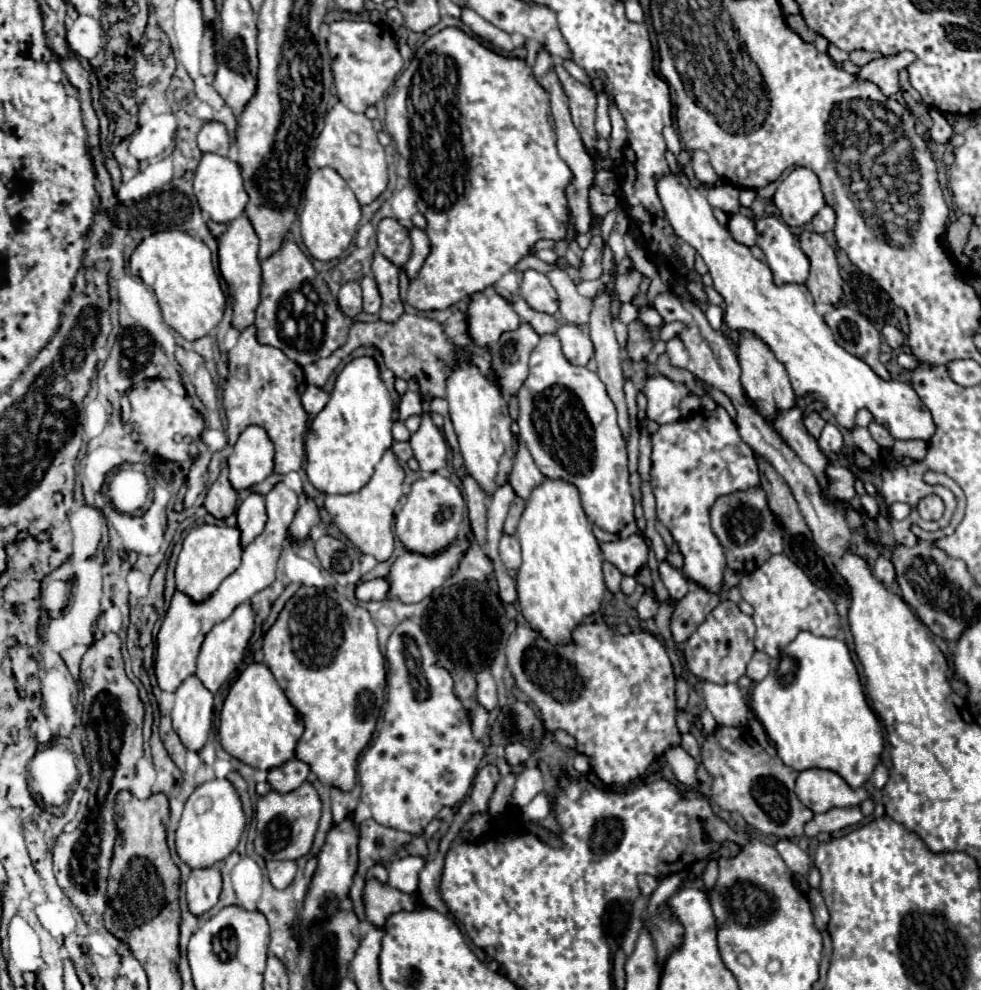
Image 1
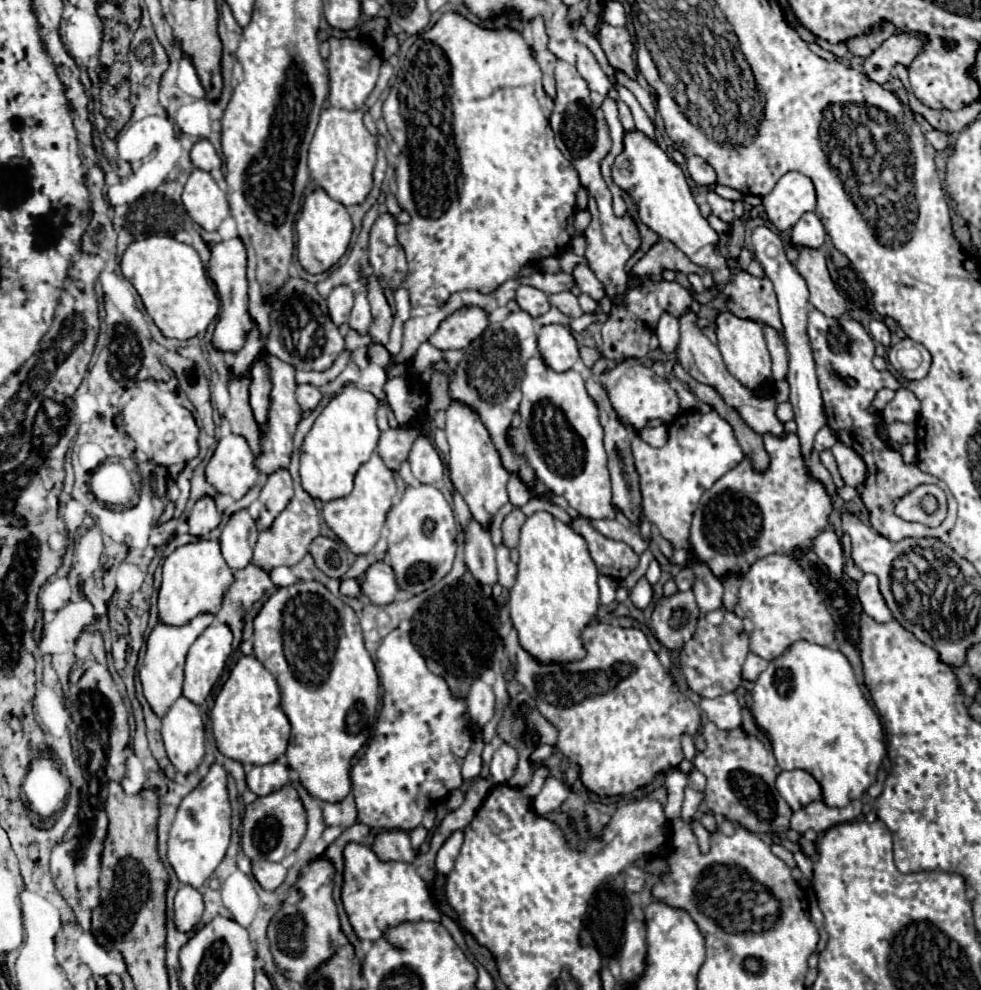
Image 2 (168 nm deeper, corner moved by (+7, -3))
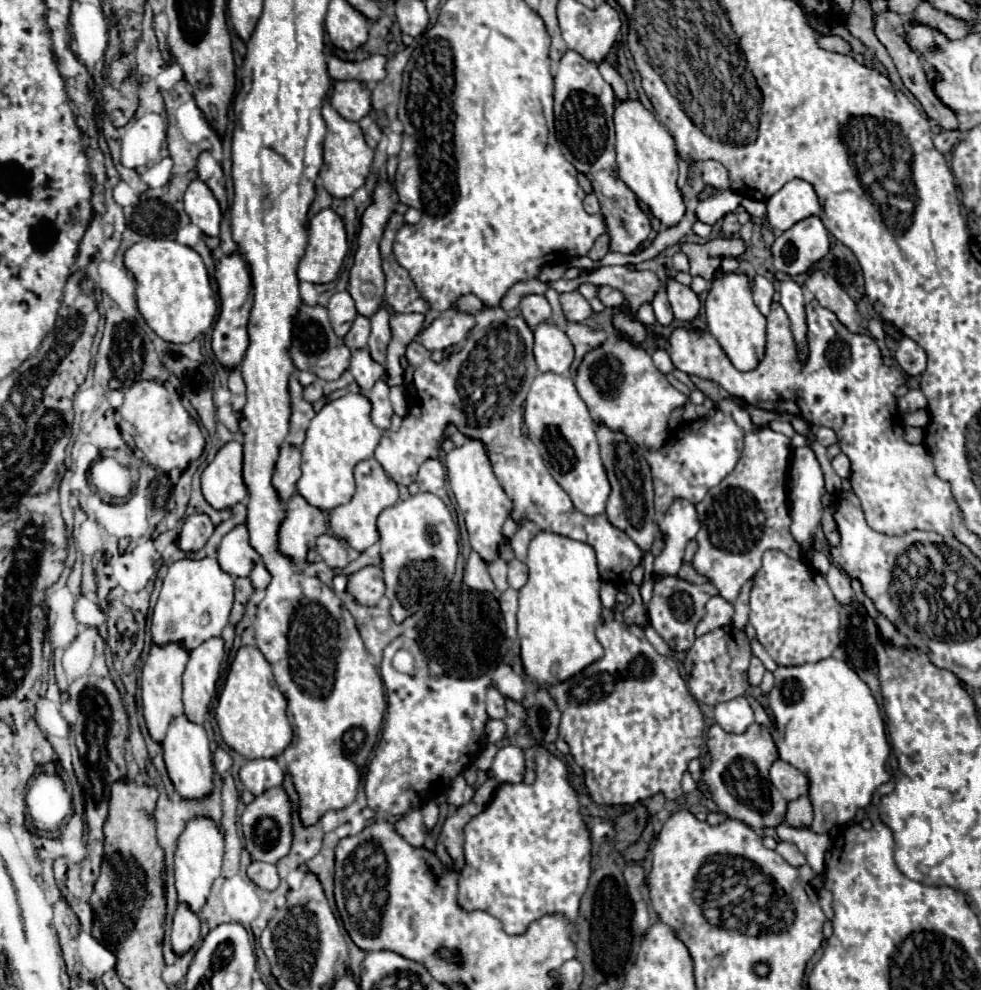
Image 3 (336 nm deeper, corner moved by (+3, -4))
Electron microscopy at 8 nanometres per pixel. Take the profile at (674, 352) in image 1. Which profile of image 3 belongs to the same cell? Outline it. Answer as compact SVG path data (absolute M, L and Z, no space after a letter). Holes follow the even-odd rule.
M657 293L655 295L655 299L653 299L653 311L655 311L655 317L657 317L659 325L669 327L673 323L673 311L669 307L669 301L667 301L665 293Z

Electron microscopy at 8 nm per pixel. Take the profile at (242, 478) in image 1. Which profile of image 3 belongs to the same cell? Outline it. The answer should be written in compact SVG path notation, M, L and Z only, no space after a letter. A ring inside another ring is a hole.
M239 441L225 443L215 459L201 475L205 499L215 509L229 509L247 499L249 491L243 481L243 445Z

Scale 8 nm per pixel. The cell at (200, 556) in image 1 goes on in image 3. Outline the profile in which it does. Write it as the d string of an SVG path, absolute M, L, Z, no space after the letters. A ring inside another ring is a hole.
M215 557L181 559L169 565L159 601L153 609L153 641L163 645L181 641L185 649L195 649L203 641L221 635L233 607L233 577L221 571Z

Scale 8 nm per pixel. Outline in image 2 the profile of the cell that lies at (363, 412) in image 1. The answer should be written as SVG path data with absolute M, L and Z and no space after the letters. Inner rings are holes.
M347 384L317 416L299 450L301 486L311 498L329 502L335 498L343 498L353 490L355 472L363 462L369 460L369 456L377 448L379 428L375 410L377 398L373 394Z

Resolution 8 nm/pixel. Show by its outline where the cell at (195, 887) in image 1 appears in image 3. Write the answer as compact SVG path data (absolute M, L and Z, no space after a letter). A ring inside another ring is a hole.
M179 903L175 917L173 917L173 931L171 931L171 943L175 953L189 951L199 941L199 929L201 921L195 911L189 911L187 903Z

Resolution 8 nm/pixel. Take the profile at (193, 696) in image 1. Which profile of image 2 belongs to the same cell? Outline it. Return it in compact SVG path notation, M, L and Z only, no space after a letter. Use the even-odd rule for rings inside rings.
M181 696L163 716L161 738L175 770L191 774L205 756L205 730L199 708Z

